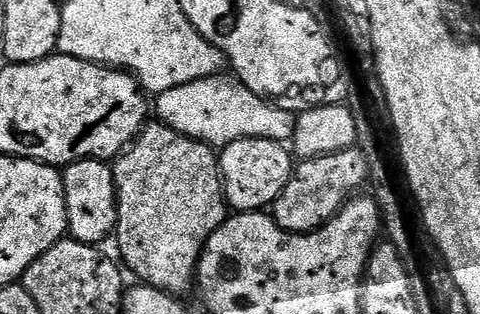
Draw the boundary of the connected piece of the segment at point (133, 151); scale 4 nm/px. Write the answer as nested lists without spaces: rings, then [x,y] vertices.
[[[147,124],[133,144],[117,158],[114,187],[118,190],[116,238],[124,265],[126,260],[125,268],[130,268],[139,282],[151,285],[153,289],[163,289],[171,295],[183,295],[190,288],[193,290],[202,248],[228,216],[220,161],[215,150],[202,141],[180,135],[164,124]]]

